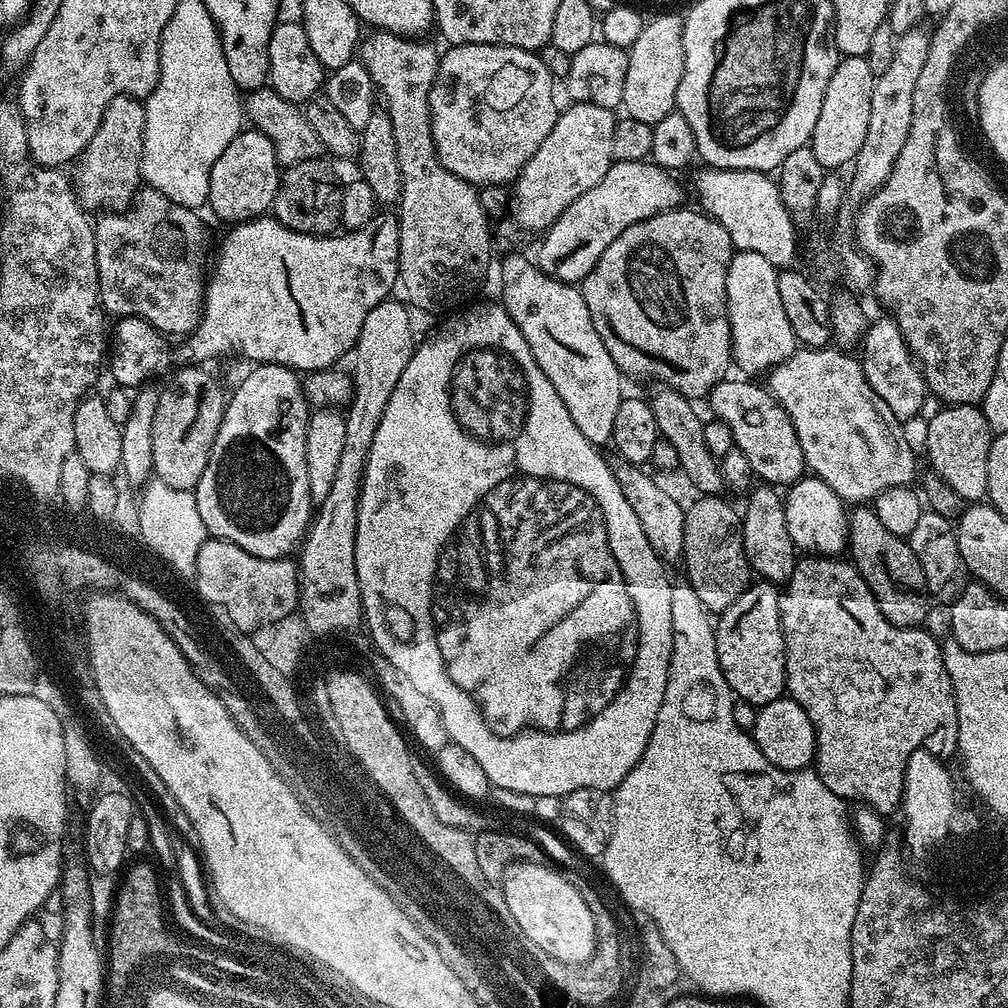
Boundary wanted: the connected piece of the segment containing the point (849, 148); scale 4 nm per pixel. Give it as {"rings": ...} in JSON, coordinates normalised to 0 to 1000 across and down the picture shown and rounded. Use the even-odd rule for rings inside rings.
{"rings":[[[838,56],[827,69],[827,73],[823,73],[823,83],[819,85],[819,93],[815,97],[815,109],[812,112],[812,121],[808,121],[808,133],[804,140],[808,157],[815,161],[817,168],[836,168],[836,163],[844,164],[855,149],[855,141],[859,141],[859,124],[863,121],[863,93],[866,82],[867,76],[860,56]]]}

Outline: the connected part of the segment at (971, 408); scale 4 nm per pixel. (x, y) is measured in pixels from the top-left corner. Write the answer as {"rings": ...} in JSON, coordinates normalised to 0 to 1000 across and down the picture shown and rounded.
{"rings":[[[941,401],[930,404],[926,413],[920,414],[919,442],[924,467],[938,482],[943,482],[957,498],[972,498],[980,491],[978,458],[982,454],[985,428],[976,414],[975,404],[967,401]]]}

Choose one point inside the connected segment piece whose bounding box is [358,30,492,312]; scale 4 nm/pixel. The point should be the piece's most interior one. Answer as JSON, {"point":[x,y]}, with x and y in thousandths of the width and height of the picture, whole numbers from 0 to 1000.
{"point":[441,241]}

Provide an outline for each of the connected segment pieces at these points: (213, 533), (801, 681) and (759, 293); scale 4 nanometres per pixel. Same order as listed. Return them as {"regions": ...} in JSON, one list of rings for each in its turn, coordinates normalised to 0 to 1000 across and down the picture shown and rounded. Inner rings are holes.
{"regions":[[[[255,361],[249,367],[251,369],[231,389],[229,386],[228,392],[225,394],[220,419],[216,423],[212,442],[208,446],[208,454],[204,458],[204,466],[200,466],[200,474],[196,474],[192,491],[196,500],[196,510],[200,510],[200,518],[204,522],[207,533],[232,538],[232,542],[240,542],[240,546],[244,546],[256,554],[277,556],[285,553],[289,549],[286,547],[290,543],[291,547],[299,539],[312,511],[312,497],[308,490],[306,471],[304,470],[304,423],[308,412],[308,402],[302,398],[299,374],[291,366],[279,361]]],[[[805,550],[799,551],[797,554],[791,555],[788,562],[788,569],[784,569],[781,579],[777,580],[774,587],[774,620],[776,621],[776,629],[778,630],[778,677],[780,680],[780,687],[783,691],[795,698],[796,703],[803,709],[804,716],[807,718],[807,726],[810,729],[810,749],[808,755],[808,765],[813,771],[815,776],[819,776],[819,780],[823,780],[823,784],[827,784],[827,788],[831,788],[837,795],[845,796],[845,794],[853,794],[854,799],[863,801],[869,807],[877,812],[883,811],[885,805],[894,801],[897,792],[897,773],[899,772],[899,756],[903,752],[903,748],[907,748],[913,742],[922,738],[926,743],[931,744],[932,749],[940,752],[940,749],[949,745],[948,737],[950,736],[950,704],[948,703],[948,689],[944,684],[942,677],[942,669],[938,669],[938,661],[935,653],[935,645],[933,644],[934,636],[928,635],[923,628],[920,627],[920,622],[910,621],[907,623],[896,623],[889,621],[881,616],[879,609],[875,609],[875,605],[871,601],[871,597],[867,593],[867,589],[863,585],[863,581],[859,581],[859,577],[855,573],[855,569],[851,569],[848,560],[842,558],[837,554],[830,554],[828,552],[808,552]]],[[[731,249],[727,253],[724,264],[722,265],[722,271],[720,272],[720,300],[722,301],[722,318],[724,319],[724,331],[726,332],[726,360],[732,366],[735,365],[737,372],[742,375],[750,375],[755,371],[761,370],[768,363],[772,363],[776,359],[780,359],[780,355],[784,355],[789,351],[792,338],[788,327],[784,327],[784,319],[780,315],[780,308],[776,308],[776,296],[772,296],[772,267],[768,265],[764,260],[760,260],[760,256],[756,256],[756,252],[748,252],[747,250],[735,250]]]]}

